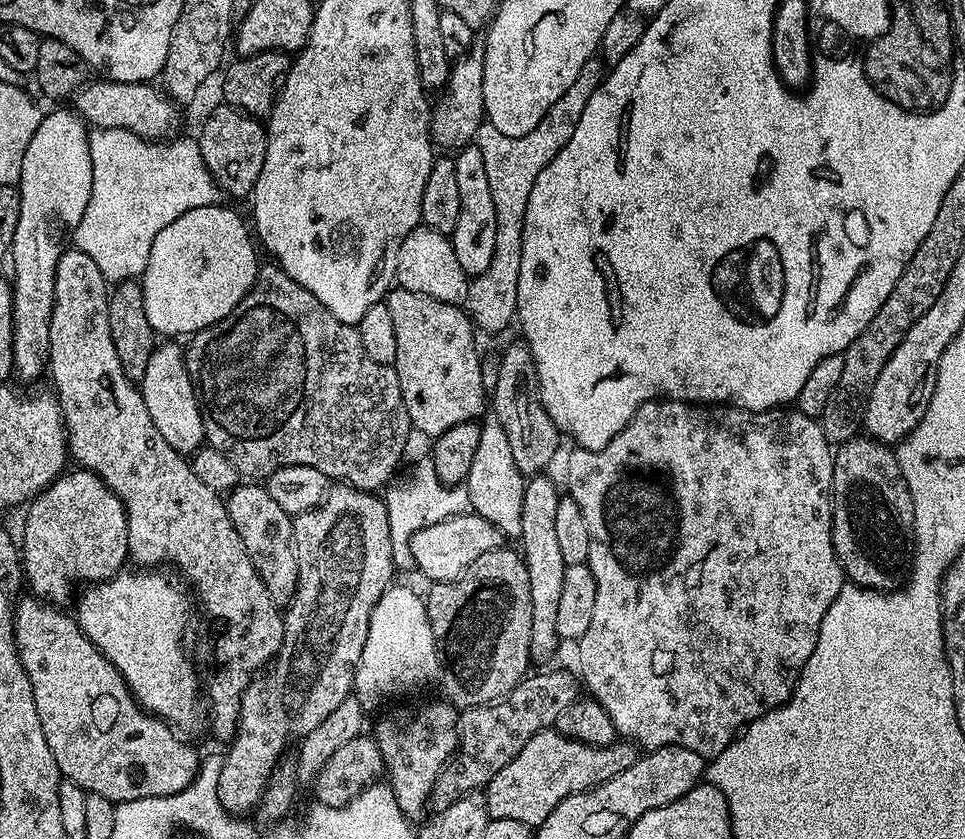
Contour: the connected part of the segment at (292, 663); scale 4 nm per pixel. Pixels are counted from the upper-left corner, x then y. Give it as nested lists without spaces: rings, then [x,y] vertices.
[[[343,482],[327,489],[327,496],[321,501],[317,508],[310,512],[303,512],[301,516],[295,517],[292,521],[292,545],[296,551],[296,561],[298,562],[298,582],[296,583],[296,593],[292,595],[292,601],[283,609],[284,617],[284,641],[280,647],[280,653],[272,661],[266,674],[259,677],[258,683],[254,682],[244,691],[244,697],[240,703],[240,724],[236,727],[236,734],[232,737],[227,745],[228,753],[225,754],[224,760],[220,764],[220,777],[218,778],[218,794],[220,795],[220,804],[225,812],[229,814],[248,814],[248,812],[259,805],[263,797],[264,788],[268,786],[268,776],[274,770],[281,757],[289,750],[292,743],[294,745],[310,734],[320,722],[325,721],[327,717],[342,701],[351,697],[354,692],[354,681],[358,676],[360,659],[362,658],[362,646],[368,644],[368,627],[370,626],[370,614],[376,611],[378,598],[384,596],[386,589],[393,583],[392,580],[392,535],[394,529],[390,519],[390,508],[387,503],[384,504],[379,500],[379,495],[364,492],[361,488],[351,487]]]

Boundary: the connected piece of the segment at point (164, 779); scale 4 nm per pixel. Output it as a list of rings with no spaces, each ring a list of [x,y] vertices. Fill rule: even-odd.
[[[25,595],[25,600],[17,599],[12,614],[12,629],[14,630],[14,642],[20,652],[20,661],[26,670],[26,678],[30,678],[30,686],[34,690],[34,706],[38,706],[38,722],[42,722],[42,734],[46,734],[46,746],[50,746],[50,754],[54,754],[54,762],[58,762],[58,770],[61,777],[69,784],[76,784],[84,789],[85,793],[93,792],[102,794],[102,798],[110,798],[114,802],[122,800],[137,800],[138,798],[154,798],[155,796],[169,796],[186,790],[186,786],[192,784],[197,772],[200,771],[201,757],[196,757],[196,752],[184,740],[175,736],[173,725],[151,715],[145,714],[132,699],[128,685],[120,676],[120,671],[106,659],[99,650],[80,631],[80,625],[71,615],[63,616],[53,605],[36,599],[35,596]]]

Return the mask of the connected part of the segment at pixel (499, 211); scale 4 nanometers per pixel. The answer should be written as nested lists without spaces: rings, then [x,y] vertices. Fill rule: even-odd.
[[[599,59],[588,60],[586,66],[578,70],[574,86],[570,86],[570,90],[566,90],[566,94],[562,94],[562,98],[550,106],[542,122],[538,122],[530,134],[522,134],[522,138],[510,138],[510,134],[502,134],[502,130],[487,122],[481,124],[476,132],[474,142],[482,150],[482,158],[486,161],[486,178],[490,181],[494,214],[498,218],[494,258],[490,258],[490,266],[486,266],[481,276],[471,277],[468,286],[466,311],[481,333],[500,332],[508,323],[513,323],[518,302],[518,270],[522,270],[522,230],[526,222],[526,202],[530,202],[530,190],[534,190],[538,174],[546,170],[558,150],[566,146],[570,134],[574,134],[574,126],[578,126],[578,118],[582,118],[582,110],[586,110],[586,102],[590,102],[590,94],[600,88],[605,75],[605,65]]]

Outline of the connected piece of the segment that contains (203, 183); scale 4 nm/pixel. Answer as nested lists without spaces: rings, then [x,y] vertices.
[[[92,128],[89,131],[94,182],[86,214],[82,214],[82,222],[78,222],[74,233],[74,244],[98,265],[104,280],[119,282],[143,277],[146,262],[150,262],[150,246],[154,246],[154,238],[158,238],[159,232],[166,230],[174,218],[182,218],[182,214],[190,210],[210,206],[221,199],[219,186],[214,182],[210,170],[206,170],[199,143],[195,139],[176,139],[153,142],[121,128]]]

